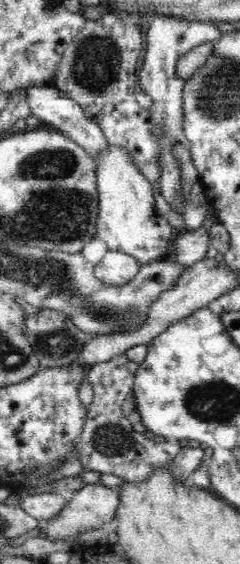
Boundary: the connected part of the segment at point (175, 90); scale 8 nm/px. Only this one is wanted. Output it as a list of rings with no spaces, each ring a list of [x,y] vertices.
[[[154,16],[147,31],[147,49],[143,57],[143,65],[138,75],[138,88],[151,97],[153,105],[151,111],[157,128],[163,132],[165,144],[171,148],[173,158],[180,164],[181,182],[200,182],[200,175],[195,167],[190,153],[190,144],[185,136],[183,123],[182,89],[183,80],[176,73],[176,64],[179,57],[188,53],[193,47],[204,43],[215,43],[221,37],[217,25],[210,22],[187,21],[171,17]]]

